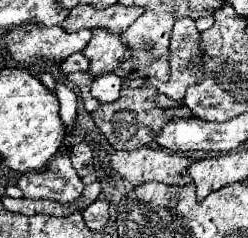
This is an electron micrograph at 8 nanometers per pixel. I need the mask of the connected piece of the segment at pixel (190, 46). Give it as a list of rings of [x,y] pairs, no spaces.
[[[190,18],[176,20],[169,46],[170,80],[164,84],[156,78],[148,78],[148,82],[174,100],[184,98],[188,84],[200,78],[200,74],[188,72],[188,60],[198,56],[200,56],[200,32],[196,30],[194,20]]]

